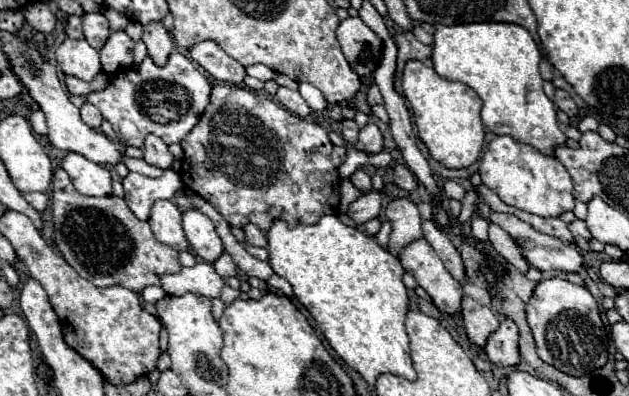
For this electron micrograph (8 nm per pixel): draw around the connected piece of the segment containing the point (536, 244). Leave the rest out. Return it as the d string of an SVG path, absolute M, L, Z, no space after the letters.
M492 211L488 219L514 237L514 241L524 249L524 257L530 261L532 267L540 271L560 269L576 273L584 267L584 257L574 243L564 243L558 237L538 233L528 223L510 213Z

